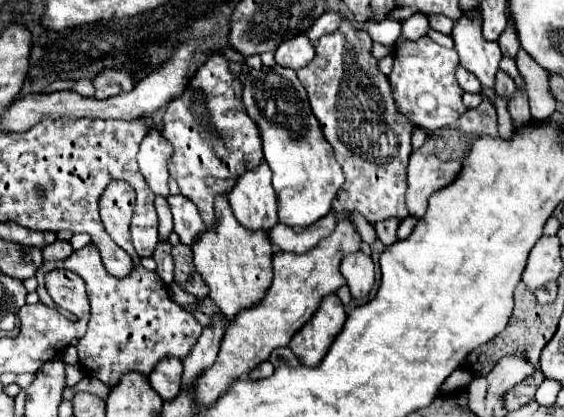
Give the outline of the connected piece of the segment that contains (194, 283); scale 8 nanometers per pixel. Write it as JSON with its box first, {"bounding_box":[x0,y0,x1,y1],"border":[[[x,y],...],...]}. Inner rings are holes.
{"bounding_box":[172,243,208,299],"border":[[[178,243],[172,247],[172,257],[174,257],[174,281],[184,291],[192,293],[196,299],[204,299],[208,295],[208,289],[202,283],[202,277],[194,267],[192,249],[188,245]]]}

